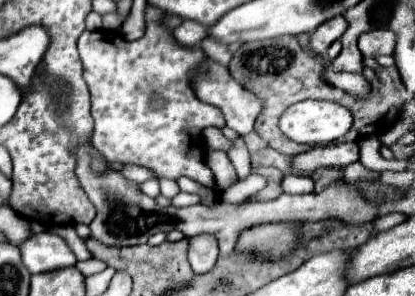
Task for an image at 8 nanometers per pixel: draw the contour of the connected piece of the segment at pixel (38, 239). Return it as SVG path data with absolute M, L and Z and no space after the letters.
M50 231L30 235L18 249L22 253L24 265L32 275L72 267L76 263L76 257L66 241Z

